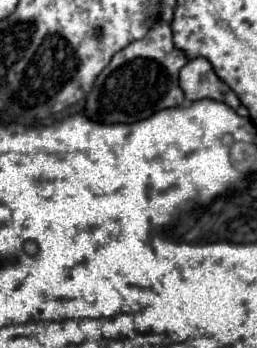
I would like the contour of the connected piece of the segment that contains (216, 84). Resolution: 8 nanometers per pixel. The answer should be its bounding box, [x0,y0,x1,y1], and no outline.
[180,58,240,110]

